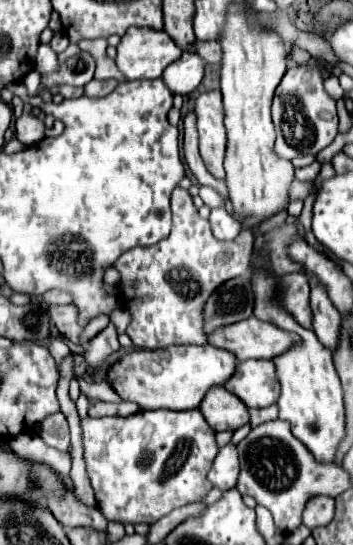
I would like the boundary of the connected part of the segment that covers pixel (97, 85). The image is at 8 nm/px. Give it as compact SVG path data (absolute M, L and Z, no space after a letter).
M91 80L83 90L85 90L85 96L107 96L111 94L115 88L117 88L117 80Z

